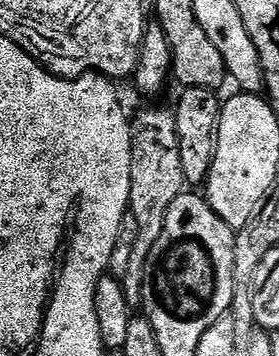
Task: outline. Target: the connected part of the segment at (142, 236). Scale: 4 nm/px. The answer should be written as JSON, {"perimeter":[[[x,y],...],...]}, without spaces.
{"perimeter":[[[145,109],[138,117],[132,118],[133,150],[131,151],[131,195],[129,196],[129,213],[131,221],[137,224],[133,242],[131,264],[127,275],[121,279],[128,305],[134,309],[142,306],[142,279],[145,274],[145,260],[149,257],[151,247],[163,231],[167,211],[171,203],[186,188],[183,175],[183,163],[179,159],[179,139],[173,118],[174,110]]]}

